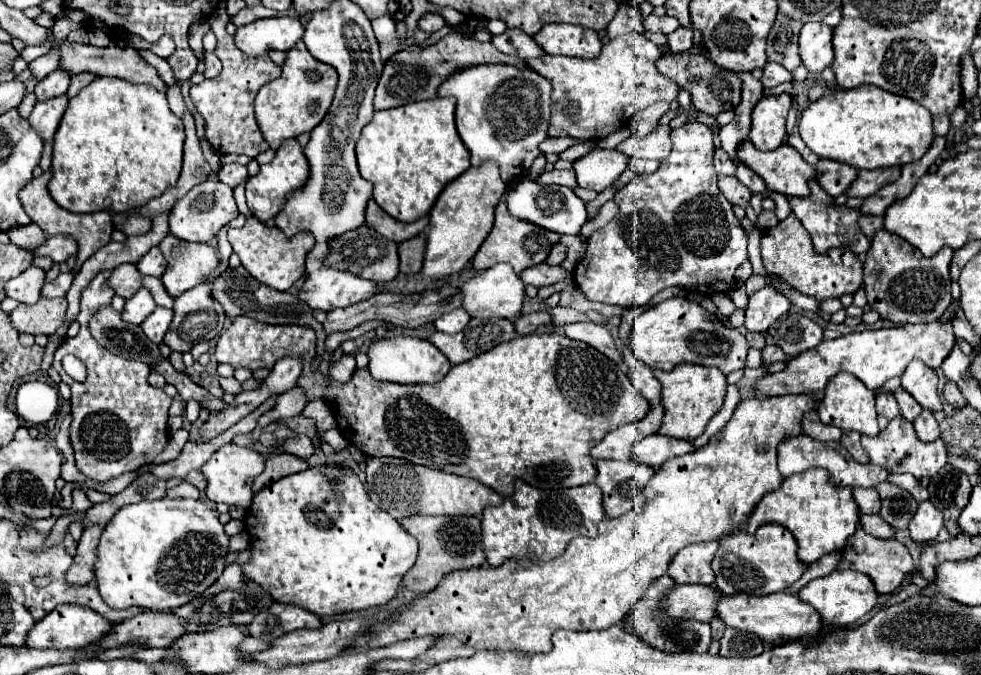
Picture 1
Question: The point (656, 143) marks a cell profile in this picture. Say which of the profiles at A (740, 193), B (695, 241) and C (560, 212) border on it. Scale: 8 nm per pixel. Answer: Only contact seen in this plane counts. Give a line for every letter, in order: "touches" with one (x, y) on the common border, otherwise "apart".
A: apart
B: touches (671, 147)
C: apart

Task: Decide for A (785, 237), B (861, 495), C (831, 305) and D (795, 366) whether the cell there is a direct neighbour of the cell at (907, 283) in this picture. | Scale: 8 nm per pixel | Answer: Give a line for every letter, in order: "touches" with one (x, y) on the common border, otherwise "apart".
A: touches (862, 269)
B: apart
C: apart
D: touches (914, 323)

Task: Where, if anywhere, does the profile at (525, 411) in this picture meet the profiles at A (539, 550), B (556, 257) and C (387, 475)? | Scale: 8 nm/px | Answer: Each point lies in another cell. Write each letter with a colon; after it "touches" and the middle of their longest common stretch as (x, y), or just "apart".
A: touches (544, 489)
B: apart
C: touches (440, 470)

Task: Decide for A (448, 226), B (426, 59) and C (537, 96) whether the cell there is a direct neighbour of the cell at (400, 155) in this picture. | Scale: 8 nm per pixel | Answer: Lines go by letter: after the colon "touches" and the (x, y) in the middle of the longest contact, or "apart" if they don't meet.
A: touches (445, 186)
B: touches (405, 104)
C: touches (455, 125)

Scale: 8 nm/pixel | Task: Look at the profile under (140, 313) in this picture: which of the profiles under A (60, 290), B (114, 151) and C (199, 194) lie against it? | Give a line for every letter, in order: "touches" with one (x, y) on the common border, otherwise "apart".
A: apart
B: apart
C: apart

